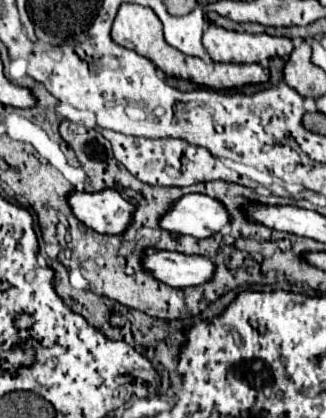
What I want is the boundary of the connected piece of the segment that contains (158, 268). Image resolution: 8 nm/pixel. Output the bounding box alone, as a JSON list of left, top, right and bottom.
[140,248,214,288]

